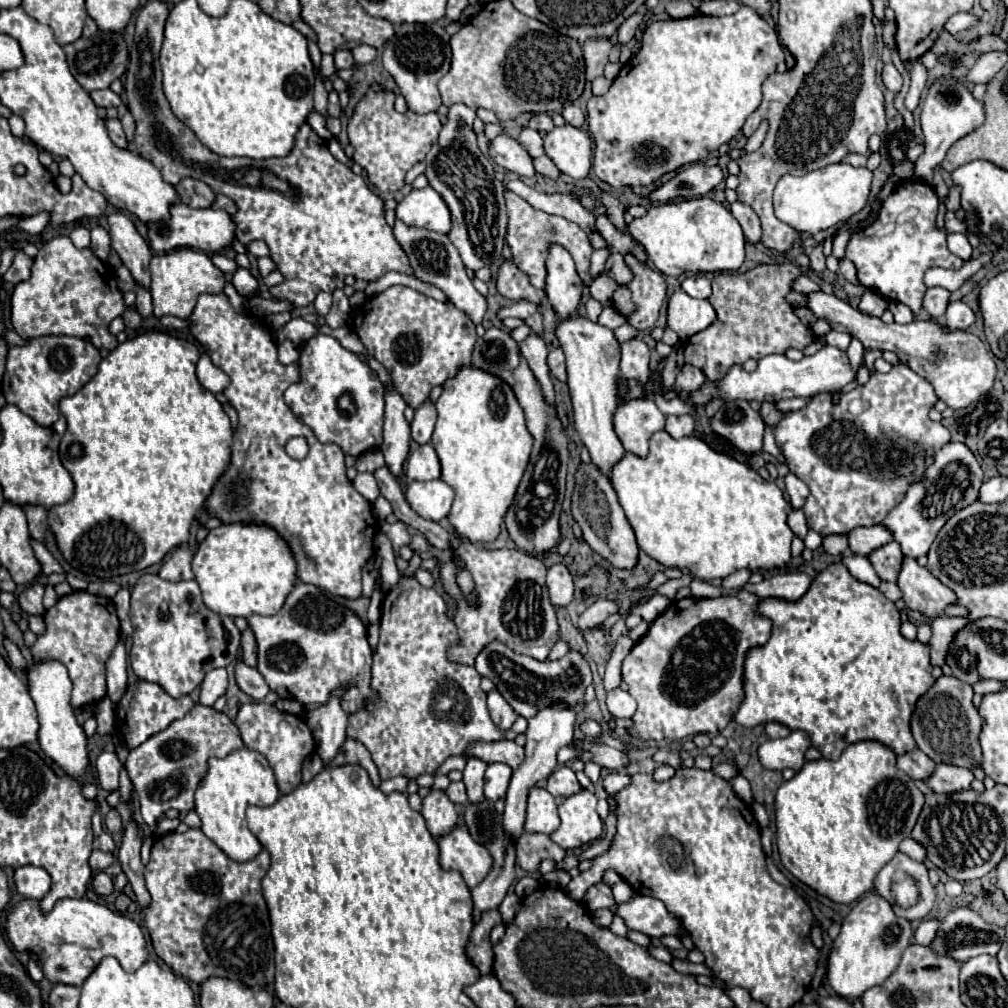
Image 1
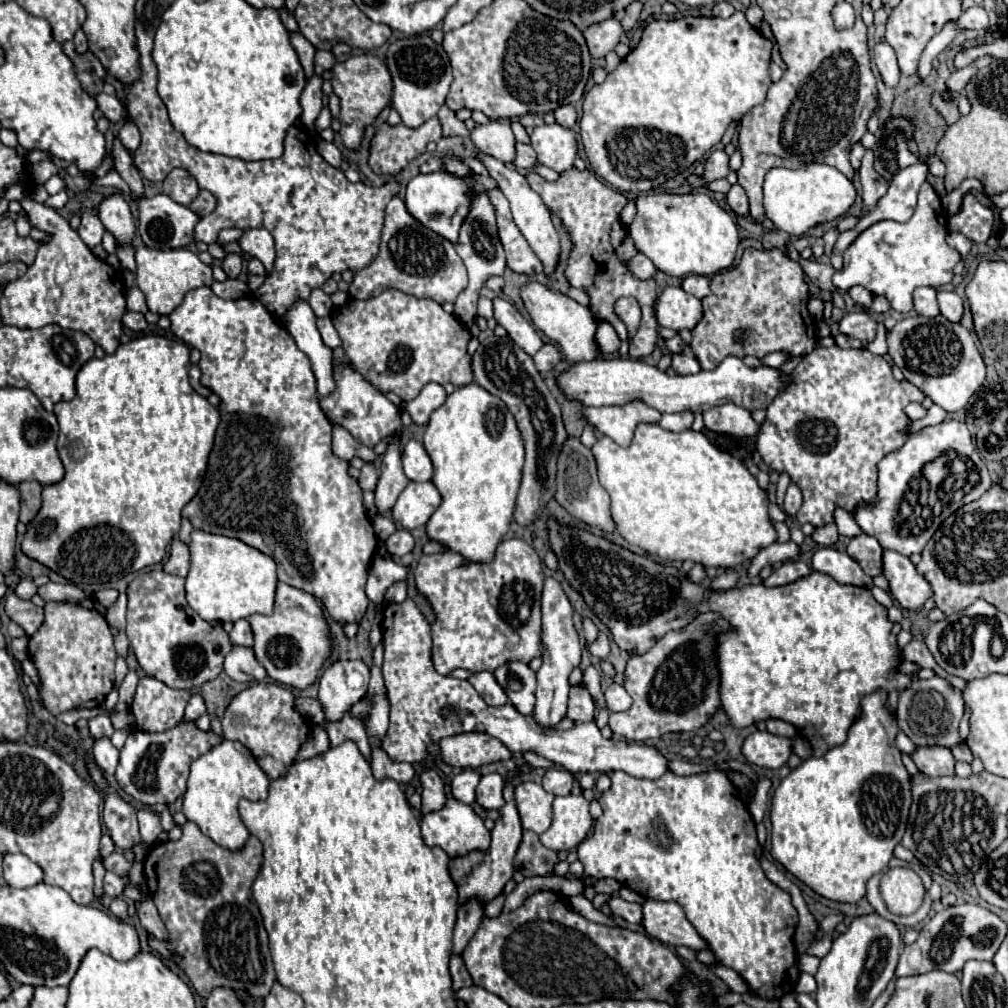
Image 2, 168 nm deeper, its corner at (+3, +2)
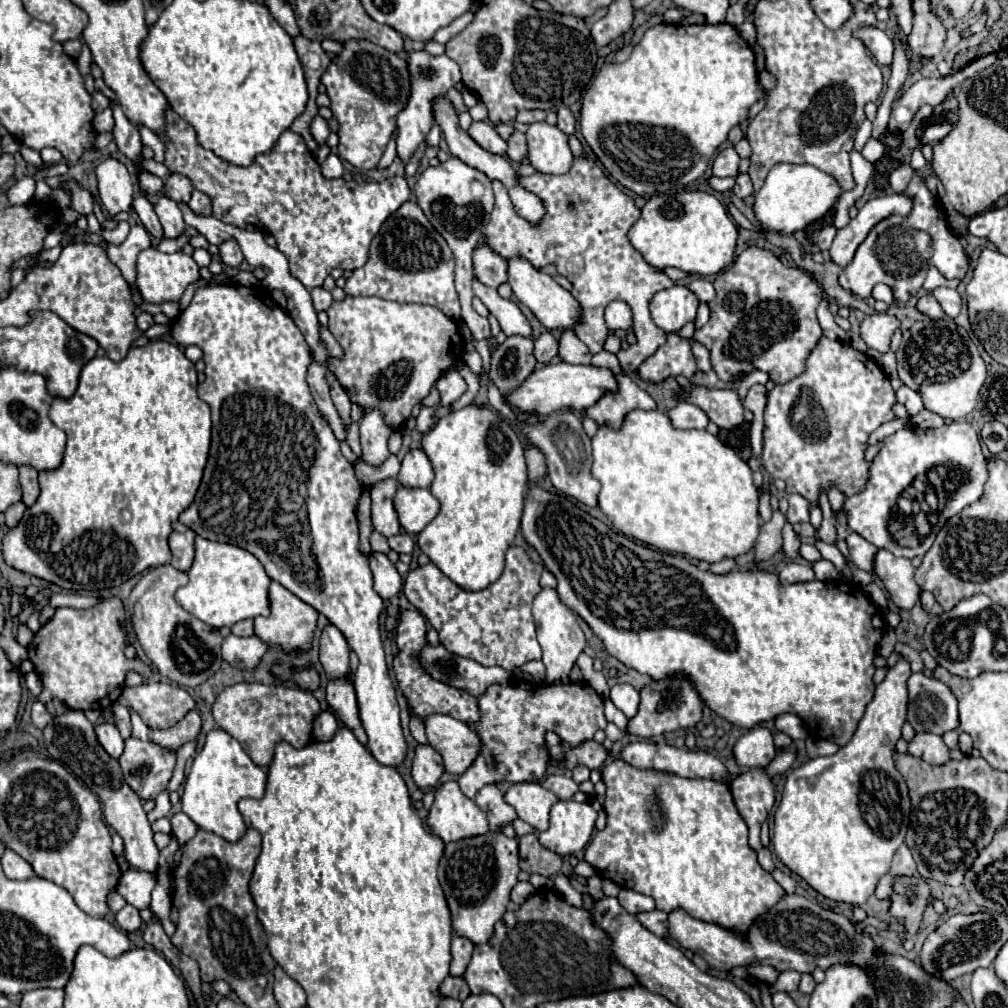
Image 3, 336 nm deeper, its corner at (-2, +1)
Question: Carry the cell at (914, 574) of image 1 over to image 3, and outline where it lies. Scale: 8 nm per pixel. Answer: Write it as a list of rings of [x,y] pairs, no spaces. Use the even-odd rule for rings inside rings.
[[[878,550],[874,556],[874,574],[882,580],[890,600],[898,608],[912,608],[920,598],[920,586],[914,580],[914,566],[908,558],[896,558],[888,550]]]

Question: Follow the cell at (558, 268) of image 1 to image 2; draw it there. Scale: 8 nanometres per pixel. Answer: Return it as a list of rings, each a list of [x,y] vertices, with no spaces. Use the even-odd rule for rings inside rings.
[[[479,155],[479,159],[483,161],[483,165],[487,167],[489,175],[493,179],[497,179],[499,183],[499,189],[507,195],[509,203],[511,203],[511,213],[513,213],[513,219],[517,223],[517,227],[521,229],[521,233],[525,235],[525,239],[529,241],[531,249],[535,251],[535,255],[541,259],[543,263],[543,269],[545,269],[545,275],[551,275],[559,263],[559,251],[561,251],[561,243],[559,243],[559,233],[553,225],[553,219],[551,219],[551,213],[549,209],[543,205],[541,197],[527,185],[527,179],[517,173],[515,169],[509,169],[505,163],[501,161],[495,161],[493,157],[487,157],[487,155]]]

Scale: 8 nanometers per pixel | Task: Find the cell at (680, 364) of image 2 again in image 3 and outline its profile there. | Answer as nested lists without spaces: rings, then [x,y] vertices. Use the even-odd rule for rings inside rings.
[[[668,332],[666,342],[646,358],[640,368],[640,380],[660,384],[666,378],[686,376],[692,378],[696,374],[696,360],[692,356],[692,340],[682,338],[678,332]]]

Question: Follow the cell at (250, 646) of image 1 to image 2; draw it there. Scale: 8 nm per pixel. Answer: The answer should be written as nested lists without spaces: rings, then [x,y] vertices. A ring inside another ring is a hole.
[[[245,619],[235,621],[235,627],[233,627],[233,631],[229,635],[231,635],[233,645],[253,647],[253,633],[251,633],[251,627],[249,627],[249,623]]]

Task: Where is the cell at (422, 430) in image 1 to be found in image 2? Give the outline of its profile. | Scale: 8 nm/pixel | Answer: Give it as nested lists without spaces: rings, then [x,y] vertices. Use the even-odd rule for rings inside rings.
[[[431,383],[431,385],[425,385],[415,399],[403,401],[403,403],[401,403],[401,409],[411,415],[411,419],[413,419],[415,425],[421,425],[421,427],[423,427],[423,425],[427,425],[429,415],[431,415],[439,405],[443,405],[445,397],[447,397],[445,389],[443,389],[439,383]]]

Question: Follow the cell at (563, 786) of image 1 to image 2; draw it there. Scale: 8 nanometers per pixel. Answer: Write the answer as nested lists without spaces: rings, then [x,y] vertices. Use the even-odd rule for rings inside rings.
[[[547,769],[543,775],[543,789],[553,795],[569,795],[573,785],[573,775],[565,769]]]

